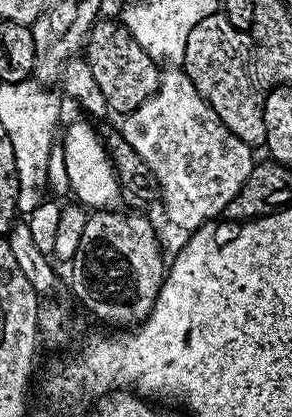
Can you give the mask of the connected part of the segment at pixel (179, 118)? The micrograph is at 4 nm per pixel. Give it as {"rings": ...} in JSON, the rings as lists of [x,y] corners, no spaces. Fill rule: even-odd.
{"rings":[[[181,68],[164,69],[160,73],[155,94],[126,115],[122,122],[121,133],[124,140],[133,148],[133,152],[137,152],[137,156],[141,156],[141,160],[145,160],[149,172],[153,172],[159,185],[163,210],[167,213],[168,220],[179,230],[194,232],[205,223],[218,219],[226,211],[229,200],[233,200],[233,196],[241,192],[241,184],[249,180],[253,165],[252,147],[237,140],[237,136],[233,136],[233,132],[229,132],[225,124],[221,124],[217,112],[213,112],[211,105],[197,92],[193,80],[189,80],[189,76]]]}

